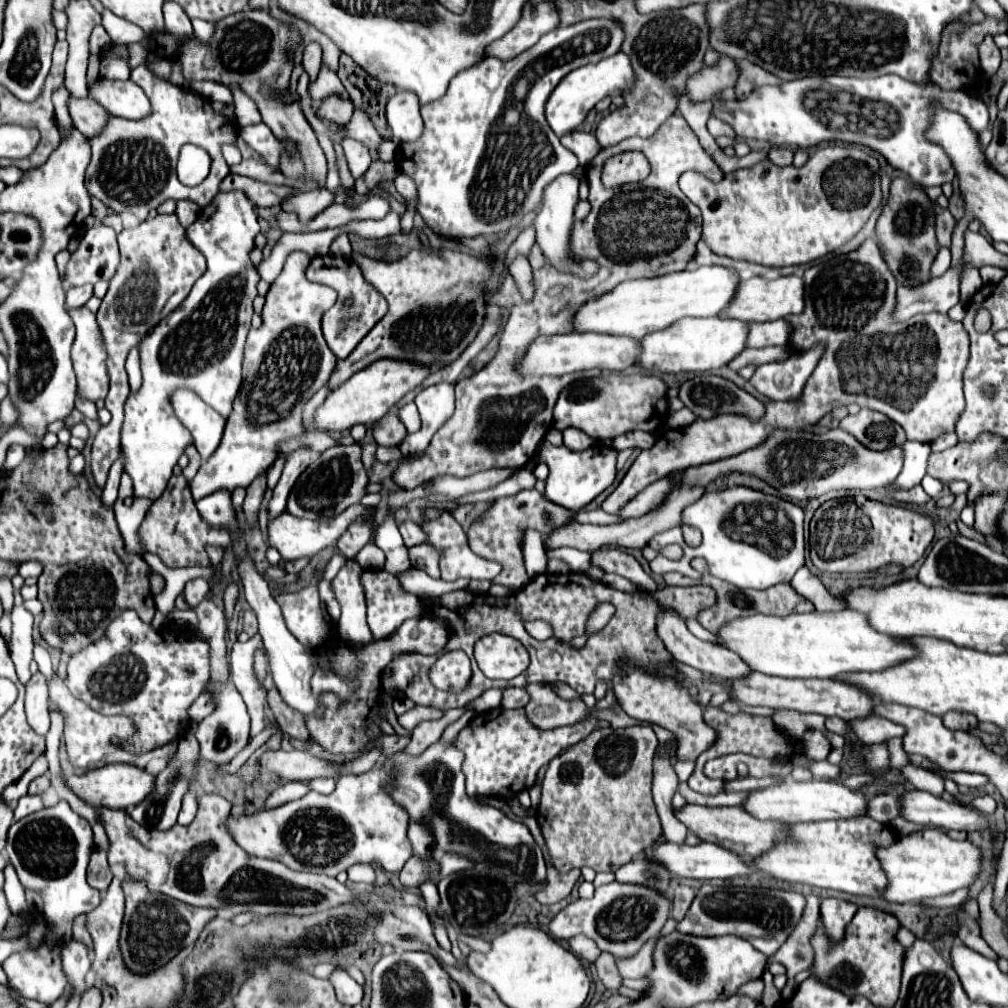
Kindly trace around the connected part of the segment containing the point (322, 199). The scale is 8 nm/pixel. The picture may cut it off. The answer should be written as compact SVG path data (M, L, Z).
M320 188L320 190L290 194L280 204L280 208L288 210L288 212L296 212L300 216L300 220L310 220L312 216L316 216L318 212L328 208L332 202L334 202L334 196L326 188Z

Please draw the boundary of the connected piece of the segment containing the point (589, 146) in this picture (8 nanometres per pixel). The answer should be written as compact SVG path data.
M572 132L568 136L562 136L560 142L578 156L582 166L586 166L596 156L596 152L600 152L600 144L596 136L588 132Z

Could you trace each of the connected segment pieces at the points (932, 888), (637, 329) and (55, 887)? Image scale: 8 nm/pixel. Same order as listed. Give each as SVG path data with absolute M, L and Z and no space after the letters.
M926 828L900 836L890 846L876 848L876 858L888 880L886 888L880 890L880 896L890 902L918 902L922 898L944 896L958 888L972 886L980 872L982 854L970 840L958 842L936 828Z
M700 266L656 278L626 280L618 284L612 292L600 294L584 302L572 318L572 328L574 332L600 332L640 340L640 336L666 328L668 324L686 316L692 318L716 316L732 300L736 284L738 274L722 266Z
M66 800L52 808L42 808L10 826L6 852L24 888L34 890L44 900L44 916L58 938L72 938L72 922L80 914L92 912L100 904L100 892L86 882L86 868L94 850L94 834L88 820L78 816Z

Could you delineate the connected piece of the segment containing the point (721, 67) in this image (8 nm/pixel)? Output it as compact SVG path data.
M720 56L714 66L704 66L686 80L688 96L694 102L712 100L720 90L736 84L736 62L728 56Z

